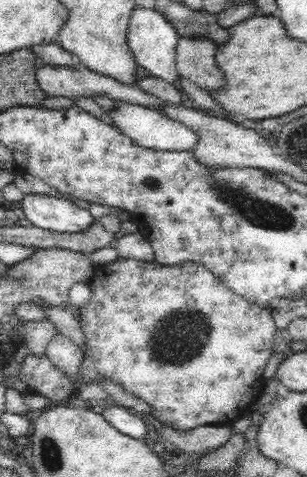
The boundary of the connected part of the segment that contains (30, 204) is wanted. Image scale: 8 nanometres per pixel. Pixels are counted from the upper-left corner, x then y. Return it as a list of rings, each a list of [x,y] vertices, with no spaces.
[[[24,195],[16,209],[20,209],[33,226],[57,233],[82,232],[95,220],[87,209],[47,195]]]

